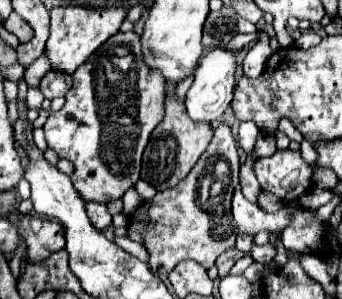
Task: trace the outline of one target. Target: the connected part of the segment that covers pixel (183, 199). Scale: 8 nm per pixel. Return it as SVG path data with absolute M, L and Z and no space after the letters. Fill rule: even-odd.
M219 122L219 126L215 128L215 134L213 134L213 140L209 142L207 150L201 154L199 162L189 172L189 176L183 182L179 182L175 188L157 192L155 198L145 200L143 206L139 206L139 210L135 210L131 214L129 238L135 242L141 242L149 250L149 254L151 254L149 266L153 272L169 274L183 260L195 260L201 266L211 268L215 264L217 256L223 254L223 250L229 250L231 246L235 246L237 226L235 226L235 220L231 218L231 194L237 184L239 184L237 142L233 138L231 128L225 122ZM139 222L145 222L145 230L139 228Z

